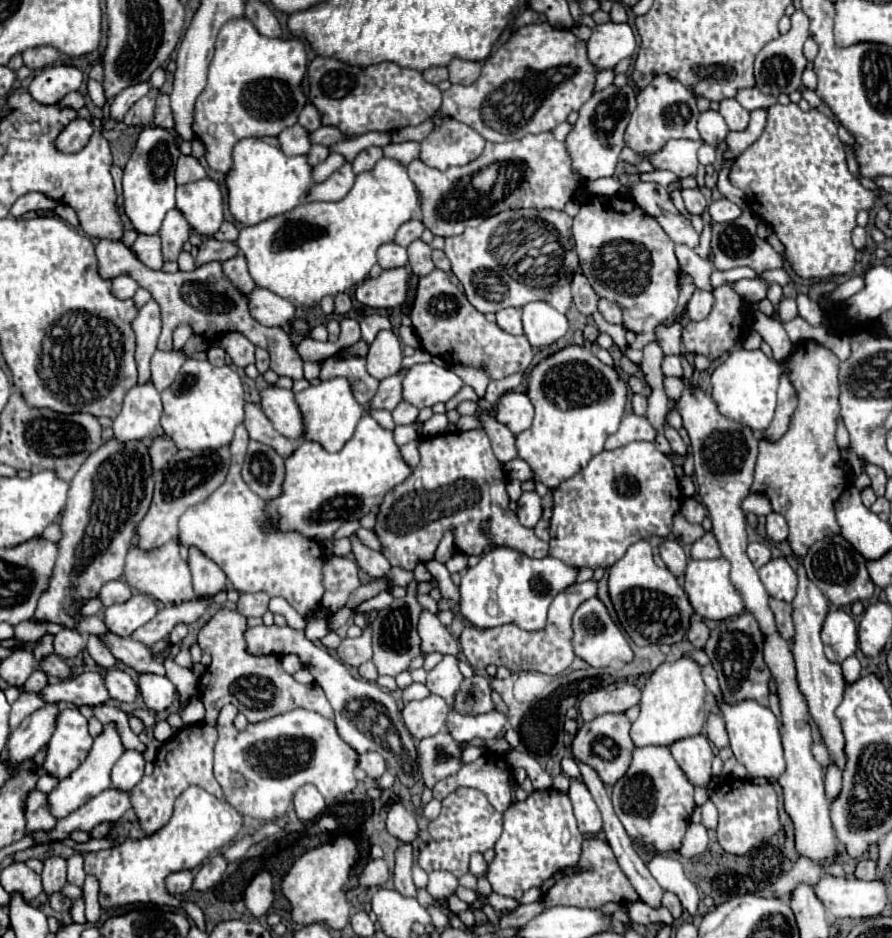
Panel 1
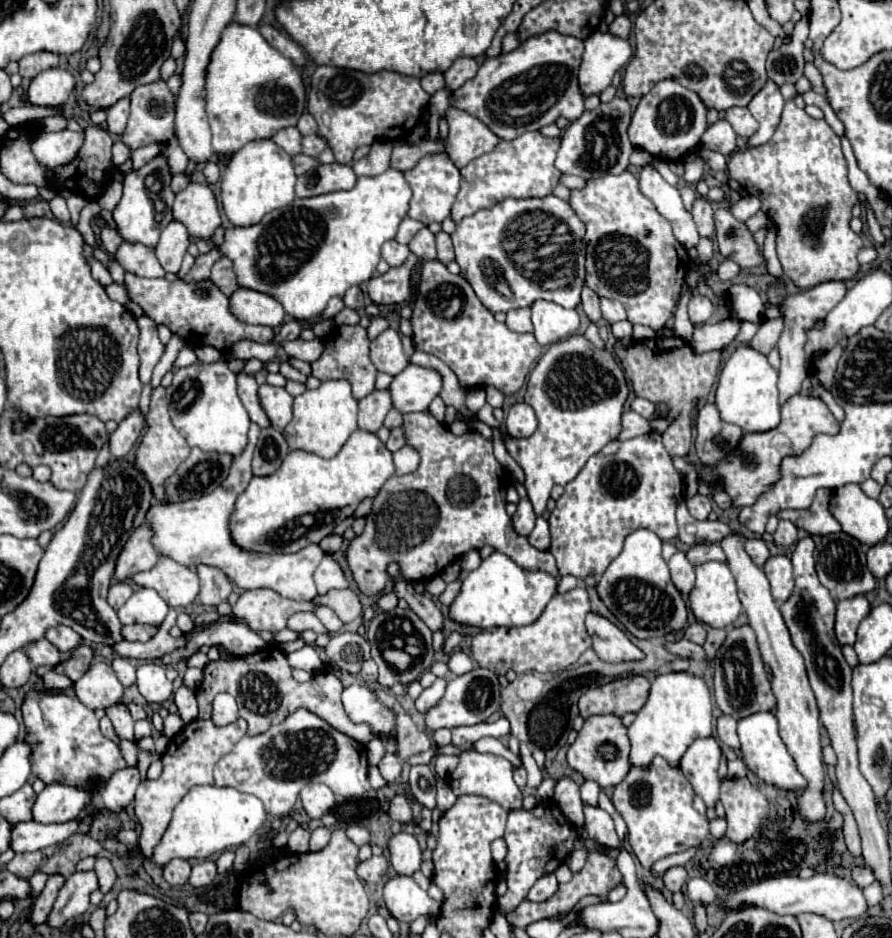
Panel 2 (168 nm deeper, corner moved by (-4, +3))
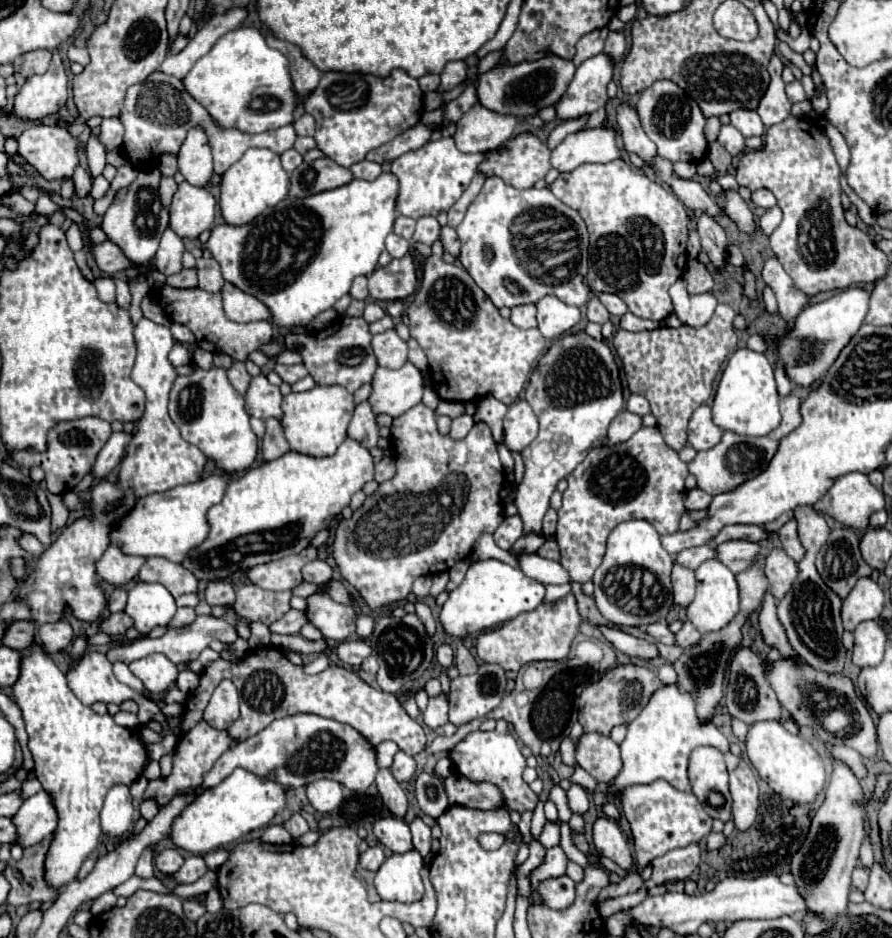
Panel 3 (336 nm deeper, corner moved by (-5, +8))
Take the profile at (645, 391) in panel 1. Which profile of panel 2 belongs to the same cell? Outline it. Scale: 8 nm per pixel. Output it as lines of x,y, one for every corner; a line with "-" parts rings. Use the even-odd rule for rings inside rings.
656,337
638,341
632,347
624,349
620,343
616,343
616,353
622,361
626,379
632,383
638,397
650,399
652,403
664,401
670,407
670,419
674,423
668,427
668,431
662,433
664,447
670,455
686,455
692,445
692,427
690,427
690,411
692,411
692,399
704,399
718,375
720,367
720,351
708,351
702,355
696,355
686,341
680,337

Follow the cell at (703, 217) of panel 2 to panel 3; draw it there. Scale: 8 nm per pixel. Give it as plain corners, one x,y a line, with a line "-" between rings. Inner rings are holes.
701,214
697,218
697,232
701,236
701,248
707,252
711,264
717,270
723,270
727,264
725,250
727,250
727,238
725,230
707,214

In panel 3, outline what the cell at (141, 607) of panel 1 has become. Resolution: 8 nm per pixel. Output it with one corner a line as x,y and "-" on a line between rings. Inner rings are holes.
137,582
129,590
125,612
133,618
133,626
141,634
149,634
157,626
167,626
175,616
177,606
175,598
165,586

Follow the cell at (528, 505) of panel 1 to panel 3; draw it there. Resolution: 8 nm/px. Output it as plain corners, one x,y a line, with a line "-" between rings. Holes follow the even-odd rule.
505,516
499,528
495,530
495,542
499,548
509,550
523,536
523,522
519,516

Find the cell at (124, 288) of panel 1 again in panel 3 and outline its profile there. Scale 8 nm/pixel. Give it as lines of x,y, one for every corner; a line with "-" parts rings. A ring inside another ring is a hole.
109,276
95,278
93,284
97,288
99,300
103,300
103,302
115,302
115,282
113,282
113,278
109,278

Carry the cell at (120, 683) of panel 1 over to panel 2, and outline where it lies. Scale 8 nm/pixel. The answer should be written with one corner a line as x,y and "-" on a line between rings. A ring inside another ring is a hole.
92,663
90,669
74,683
76,697
90,709
106,709
120,703
124,687
110,663

